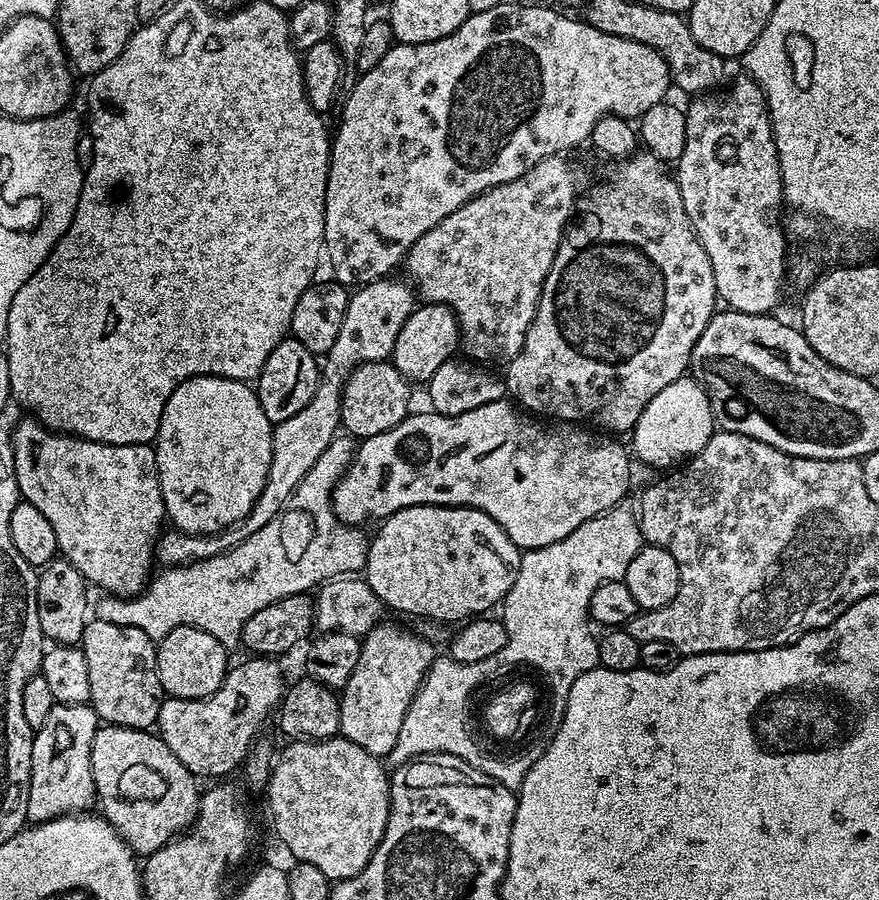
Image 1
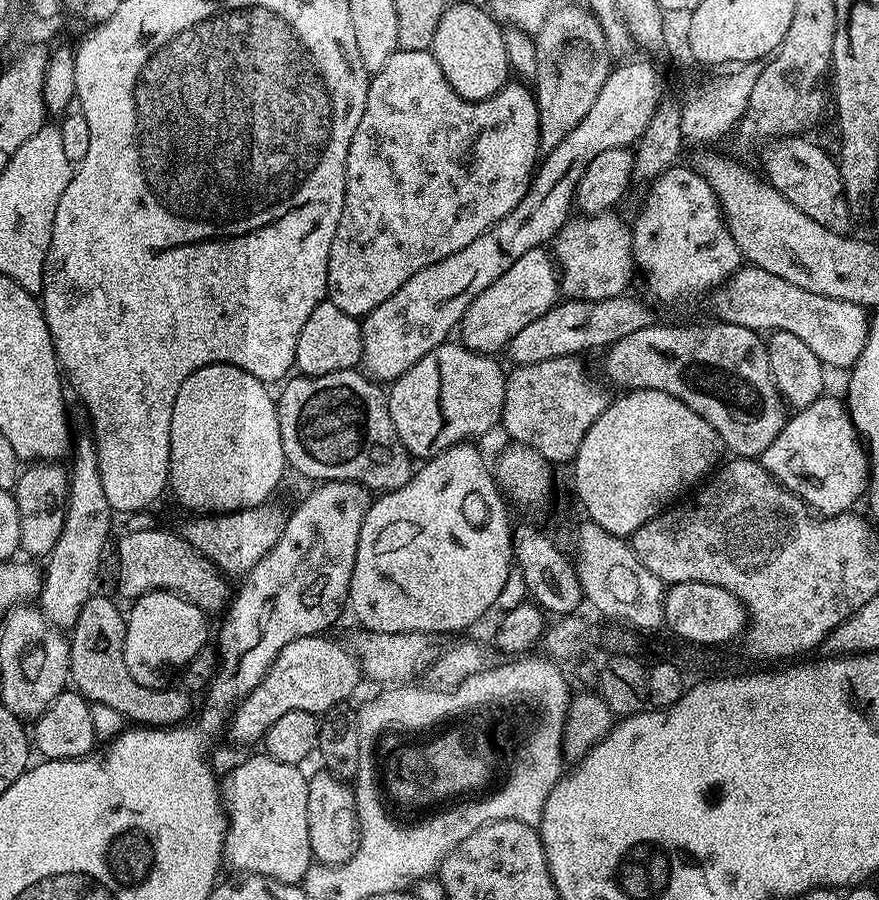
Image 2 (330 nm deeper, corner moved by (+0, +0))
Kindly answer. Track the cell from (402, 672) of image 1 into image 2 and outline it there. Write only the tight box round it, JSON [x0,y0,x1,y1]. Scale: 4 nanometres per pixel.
[306,770,360,865]

